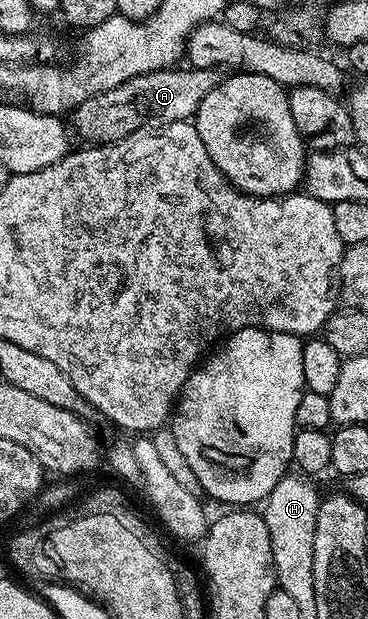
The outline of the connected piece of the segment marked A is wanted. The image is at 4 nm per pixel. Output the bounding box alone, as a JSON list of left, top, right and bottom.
[69,69,221,144]

